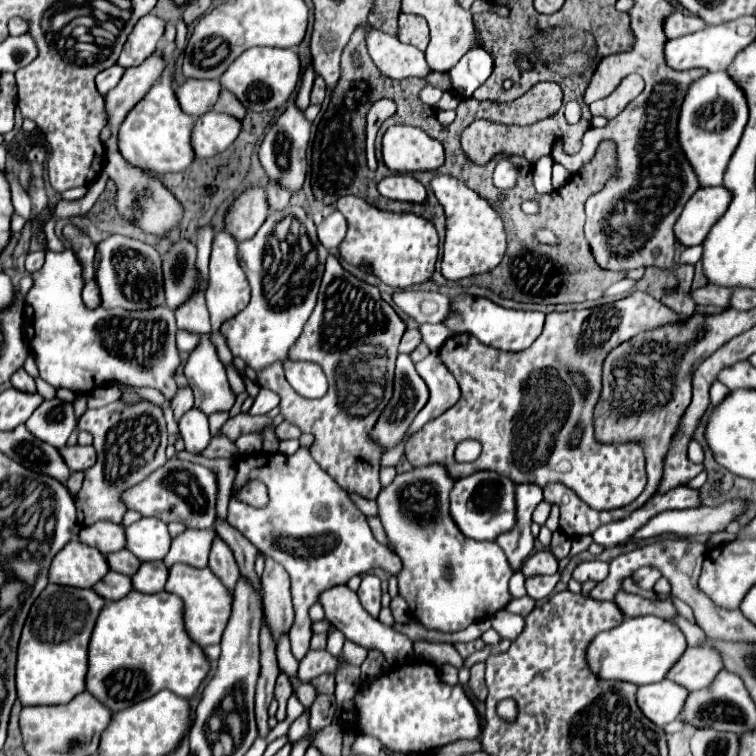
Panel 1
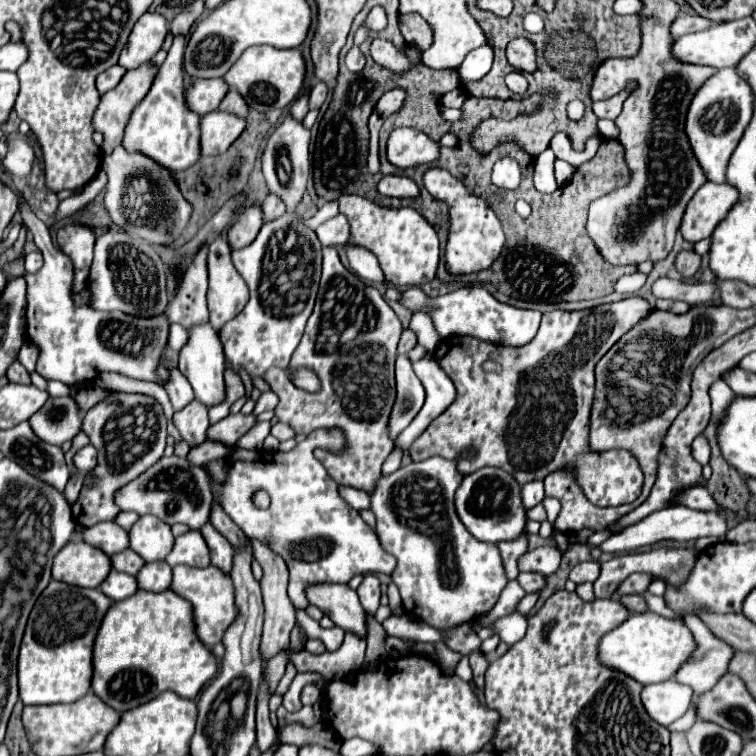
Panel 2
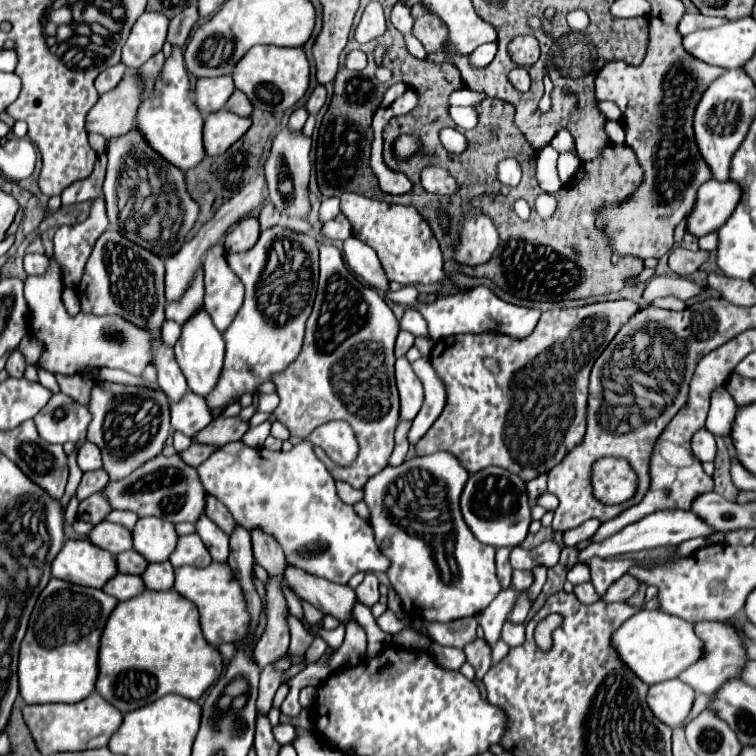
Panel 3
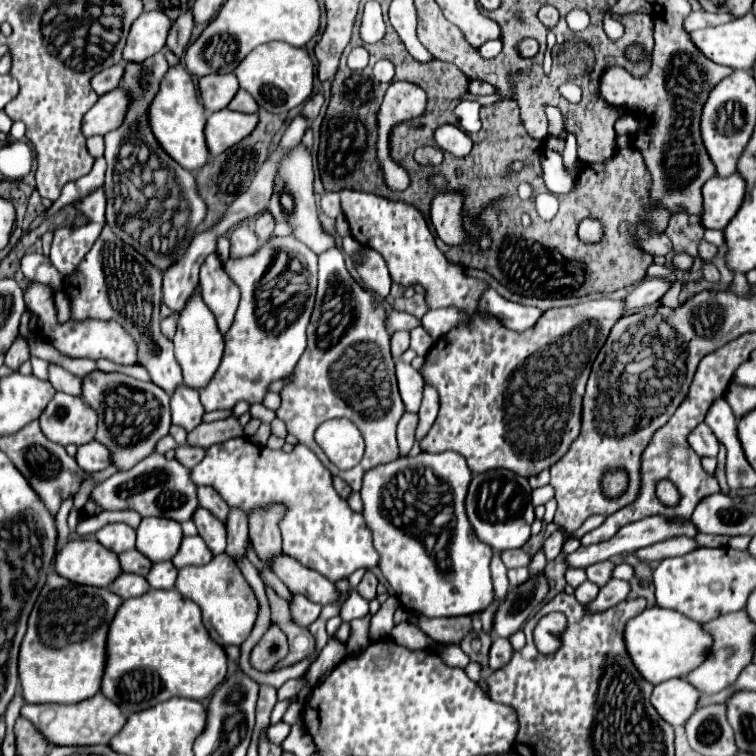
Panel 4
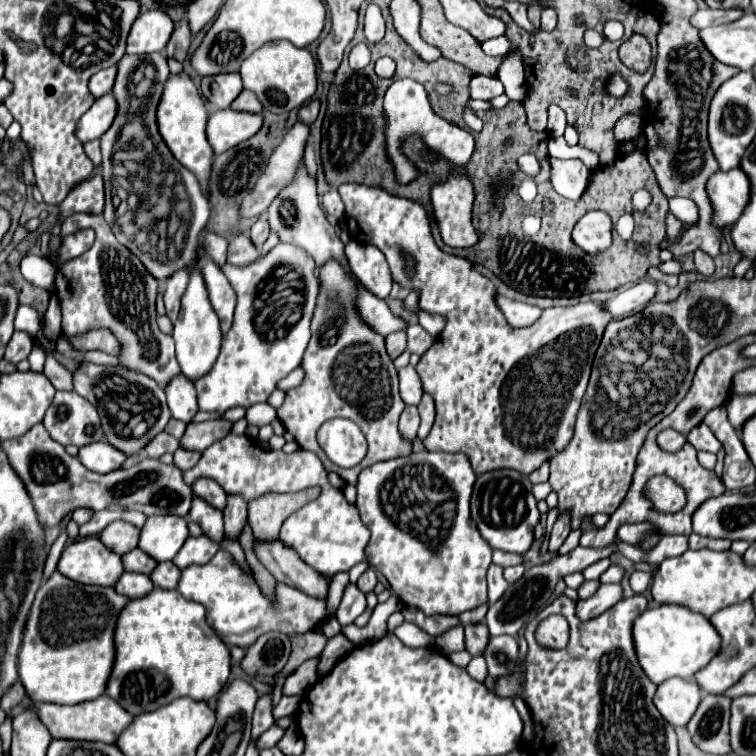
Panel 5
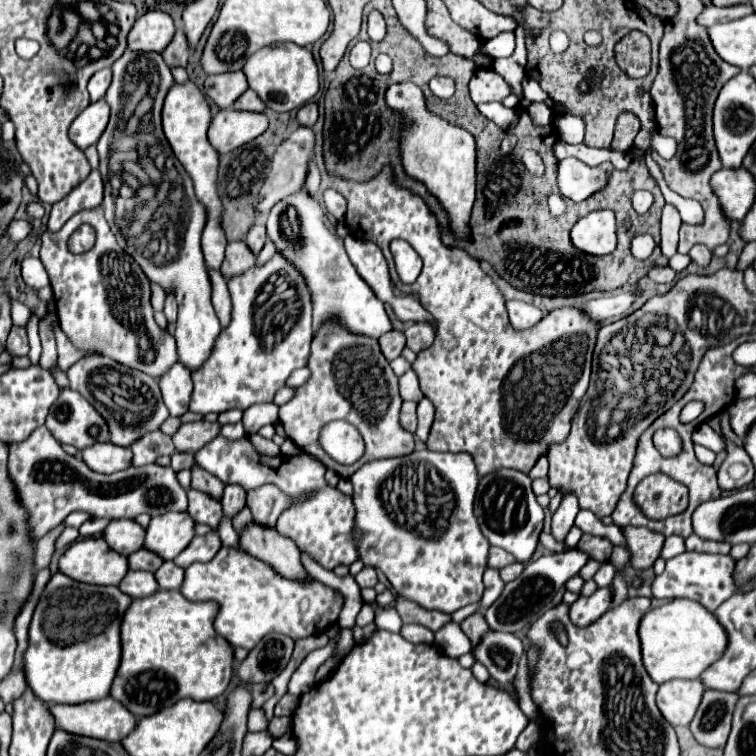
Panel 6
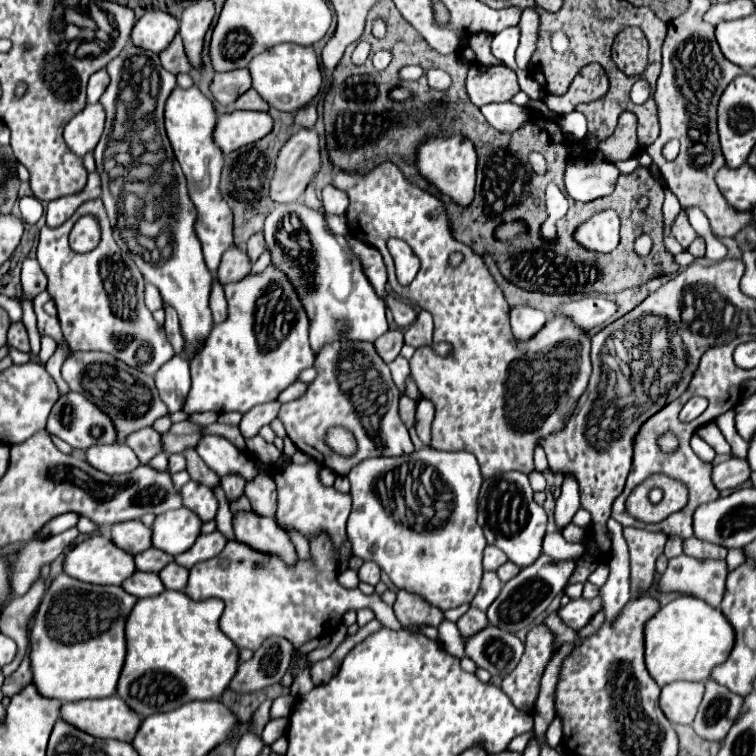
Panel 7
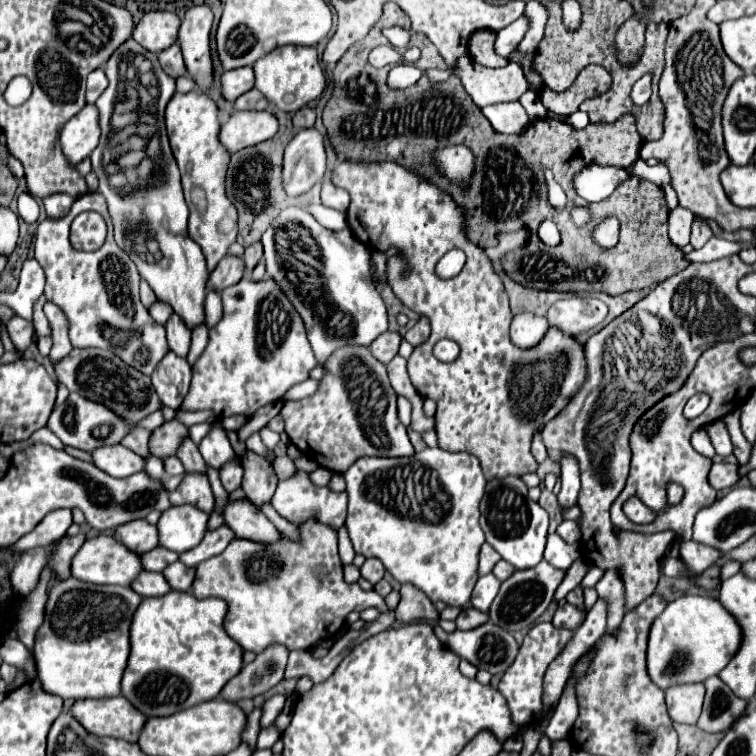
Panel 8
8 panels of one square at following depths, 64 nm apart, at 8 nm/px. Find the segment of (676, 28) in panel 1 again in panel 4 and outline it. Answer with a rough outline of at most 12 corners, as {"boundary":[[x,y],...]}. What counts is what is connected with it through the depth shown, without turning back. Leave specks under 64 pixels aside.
{"boundary":[[692,12],[684,22],[688,32],[734,20],[730,12]]}

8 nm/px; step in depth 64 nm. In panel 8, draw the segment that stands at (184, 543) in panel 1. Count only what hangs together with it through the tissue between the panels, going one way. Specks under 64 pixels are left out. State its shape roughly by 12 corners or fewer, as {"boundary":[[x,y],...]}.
{"boundary":[[228,526],[206,532],[196,548],[180,554],[186,566],[198,566],[222,554],[236,534]]}

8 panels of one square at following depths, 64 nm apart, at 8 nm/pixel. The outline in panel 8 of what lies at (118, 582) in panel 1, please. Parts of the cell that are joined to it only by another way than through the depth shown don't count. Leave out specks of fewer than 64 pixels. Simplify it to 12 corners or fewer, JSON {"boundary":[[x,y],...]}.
{"boundary":[[140,572],[132,588],[144,598],[172,590],[164,574]]}

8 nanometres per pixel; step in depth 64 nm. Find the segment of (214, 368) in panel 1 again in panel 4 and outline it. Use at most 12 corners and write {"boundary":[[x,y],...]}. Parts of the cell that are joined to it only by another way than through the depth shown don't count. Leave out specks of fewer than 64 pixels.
{"boundary":[[192,290],[178,316],[176,360],[184,384],[202,388],[220,366],[224,340]]}

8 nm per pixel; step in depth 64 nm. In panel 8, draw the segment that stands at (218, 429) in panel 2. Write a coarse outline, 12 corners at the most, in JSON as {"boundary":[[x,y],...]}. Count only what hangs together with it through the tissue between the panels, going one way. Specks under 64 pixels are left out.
{"boundary":[[176,420],[152,430],[150,456],[172,456],[188,428]]}

